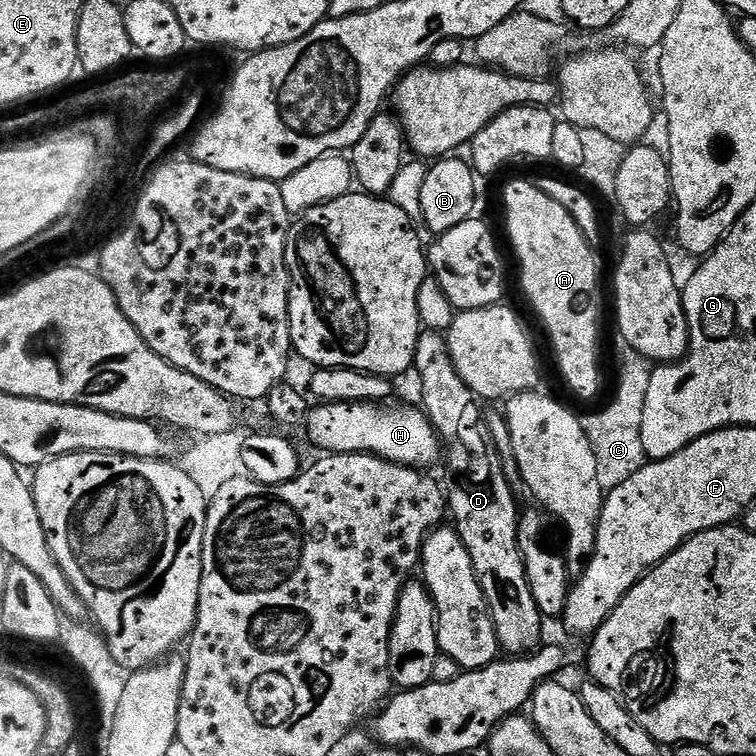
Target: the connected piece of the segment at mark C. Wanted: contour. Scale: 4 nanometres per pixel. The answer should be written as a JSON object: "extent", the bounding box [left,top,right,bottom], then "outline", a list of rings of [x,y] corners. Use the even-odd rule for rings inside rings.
{"extent":[580,337,653,494],"outline":[[[617,337],[615,343],[622,366],[614,400],[598,414],[583,415],[580,422],[583,433],[590,438],[591,446],[594,448],[597,459],[598,486],[601,486],[606,494],[622,485],[627,478],[636,474],[642,466],[648,463],[645,447],[642,444],[641,424],[653,367],[625,339]]]}

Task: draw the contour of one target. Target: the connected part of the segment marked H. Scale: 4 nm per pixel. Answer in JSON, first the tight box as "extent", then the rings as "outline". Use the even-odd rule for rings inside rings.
{"extent":[308,402,442,470],"outline":[[[373,402],[370,404],[322,404],[317,403],[315,405],[316,409],[308,416],[308,436],[317,444],[318,447],[324,448],[325,453],[328,454],[339,454],[342,452],[363,452],[365,454],[371,454],[374,456],[379,456],[381,460],[389,460],[395,464],[404,464],[408,468],[418,468],[421,470],[431,469],[431,464],[435,462],[436,459],[441,459],[442,456],[442,441],[439,436],[436,435],[436,429],[432,427],[428,417],[424,415],[423,411],[419,407],[416,408],[384,408],[388,406],[381,406],[379,403]]]}

